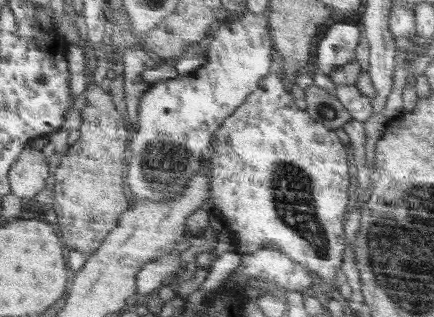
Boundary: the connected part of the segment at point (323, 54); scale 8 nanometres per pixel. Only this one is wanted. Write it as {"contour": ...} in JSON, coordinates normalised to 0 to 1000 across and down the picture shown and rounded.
{"contour":[[[765,76],[751,114],[733,129],[728,164],[728,224],[747,237],[774,227],[823,189],[823,148],[829,145],[834,91],[816,76]]]}

